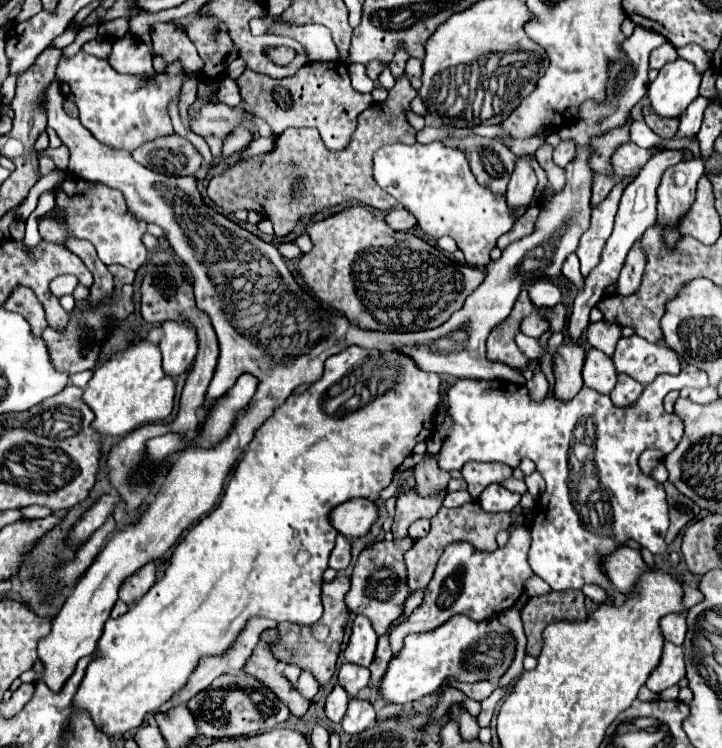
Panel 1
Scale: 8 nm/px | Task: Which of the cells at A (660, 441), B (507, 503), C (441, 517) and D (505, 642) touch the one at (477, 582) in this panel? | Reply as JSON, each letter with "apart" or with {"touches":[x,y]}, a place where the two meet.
{"A":{"touches":[528,550]},"B":"apart","C":{"touches":[451,543]},"D":{"touches":[441,625]}}

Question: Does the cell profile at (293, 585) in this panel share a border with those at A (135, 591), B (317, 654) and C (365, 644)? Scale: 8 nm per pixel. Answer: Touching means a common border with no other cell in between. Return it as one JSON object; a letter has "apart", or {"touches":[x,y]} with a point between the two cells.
{"A":{"touches":[145,593]},"B":{"touches":[315,621]},"C":"apart"}

